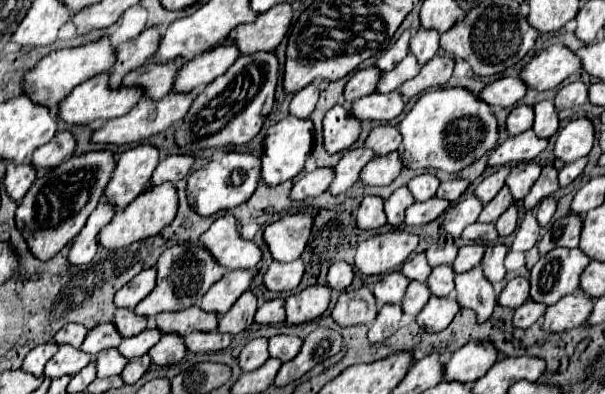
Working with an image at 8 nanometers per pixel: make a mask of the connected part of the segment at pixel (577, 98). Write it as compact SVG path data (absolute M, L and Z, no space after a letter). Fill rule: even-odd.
M576 81L576 83L564 85L556 93L554 107L556 107L556 111L562 111L562 109L570 109L570 107L582 105L582 103L586 103L586 99L588 99L588 87L582 81Z

